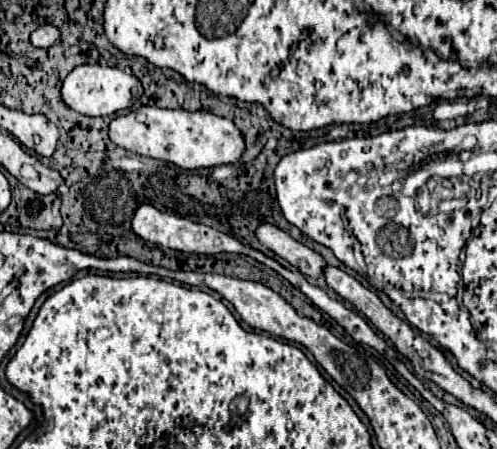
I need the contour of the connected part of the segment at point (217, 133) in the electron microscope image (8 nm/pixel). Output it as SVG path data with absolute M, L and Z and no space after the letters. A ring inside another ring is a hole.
M141 106L127 114L119 114L109 124L109 138L129 152L159 158L185 170L233 164L245 150L243 134L231 120L211 112L185 112L181 108L163 110L157 106Z

